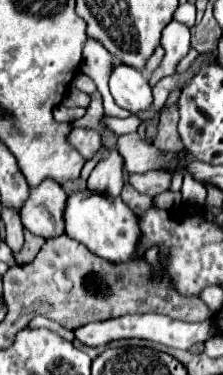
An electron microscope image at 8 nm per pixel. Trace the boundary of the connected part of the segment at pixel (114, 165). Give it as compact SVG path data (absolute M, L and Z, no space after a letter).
M110 150L92 170L88 178L90 192L104 192L106 196L120 196L122 192L122 156Z

